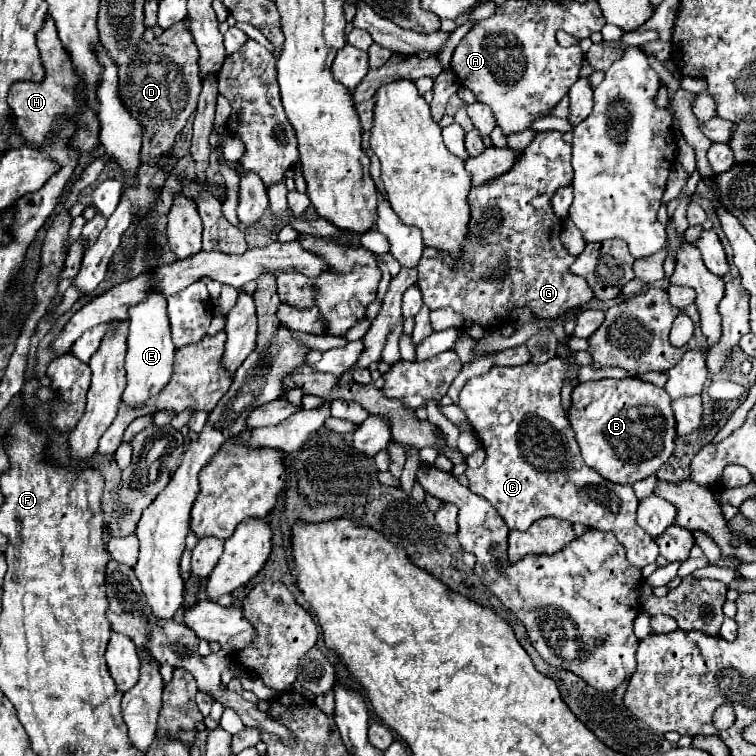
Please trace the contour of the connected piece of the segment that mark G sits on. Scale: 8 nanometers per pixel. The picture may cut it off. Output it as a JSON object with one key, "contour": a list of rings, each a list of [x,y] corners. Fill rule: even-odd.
{"contour":[[[542,131],[526,149],[524,157],[502,179],[488,181],[488,185],[480,185],[478,189],[470,189],[470,223],[466,239],[462,243],[462,255],[454,259],[452,255],[440,251],[440,261],[430,261],[430,277],[418,277],[418,287],[424,295],[424,303],[430,309],[452,307],[464,319],[470,319],[484,329],[492,329],[498,323],[508,321],[510,311],[514,309],[526,307],[542,319],[554,319],[566,309],[584,305],[594,297],[594,291],[584,281],[584,277],[570,271],[570,265],[576,257],[564,249],[560,241],[562,221],[560,217],[556,217],[550,205],[556,189],[572,183],[574,171],[570,165],[570,153],[572,147],[562,139],[560,131]],[[492,219],[506,221],[508,225],[492,225]]]}

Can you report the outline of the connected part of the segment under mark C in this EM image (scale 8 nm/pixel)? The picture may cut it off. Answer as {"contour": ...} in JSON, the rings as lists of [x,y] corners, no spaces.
{"contour":[[[554,357],[542,365],[526,363],[520,367],[492,367],[486,375],[472,377],[462,387],[458,397],[458,407],[472,423],[474,433],[486,451],[486,459],[482,467],[466,469],[469,488],[492,503],[492,507],[500,513],[500,517],[506,521],[510,529],[524,531],[542,517],[556,517],[572,525],[582,523],[588,529],[614,533],[618,543],[624,545],[626,559],[630,561],[630,565],[642,569],[644,565],[656,561],[658,545],[636,523],[638,499],[632,491],[632,485],[618,485],[606,481],[600,473],[596,473],[592,467],[588,467],[582,461],[578,443],[574,439],[574,431],[560,403],[560,389],[568,367],[570,365],[564,363],[560,357]]]}

